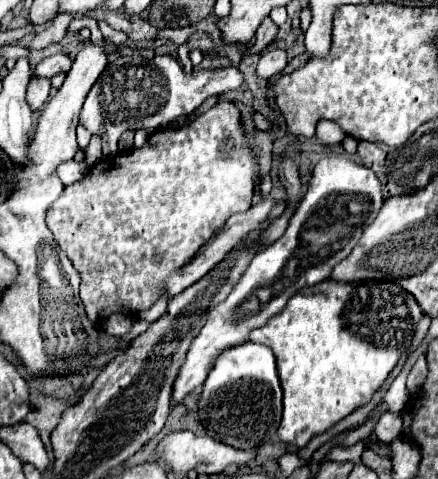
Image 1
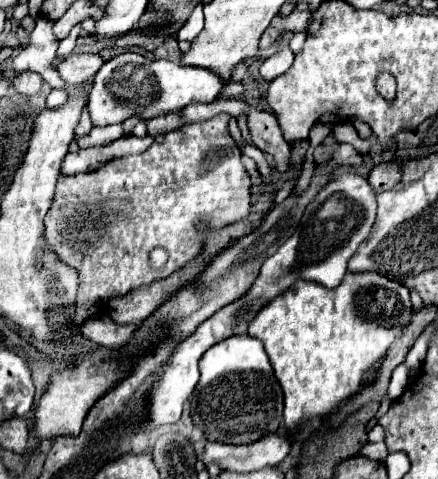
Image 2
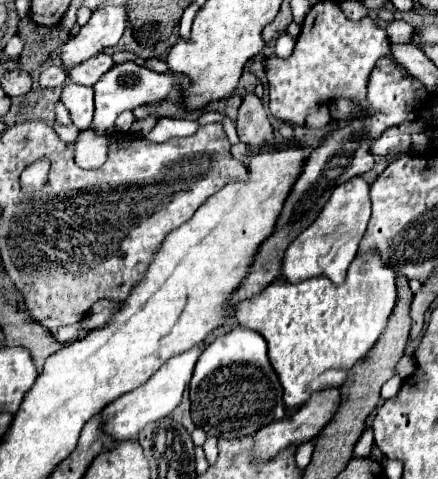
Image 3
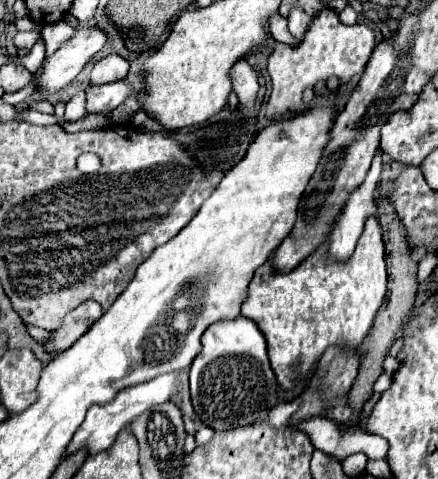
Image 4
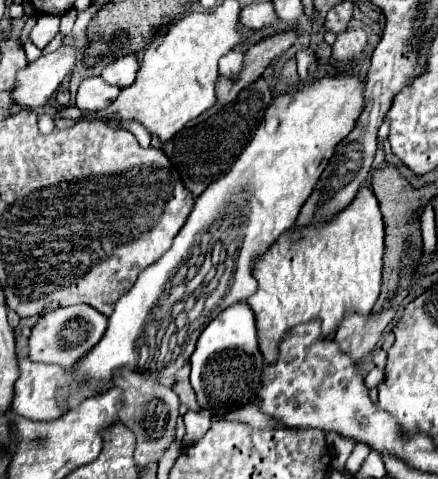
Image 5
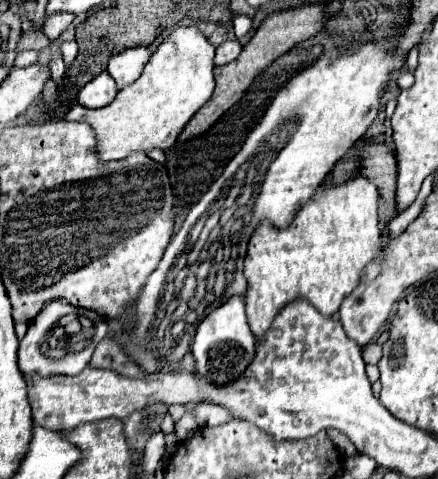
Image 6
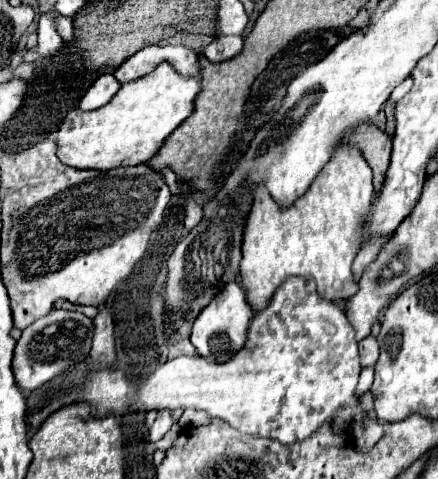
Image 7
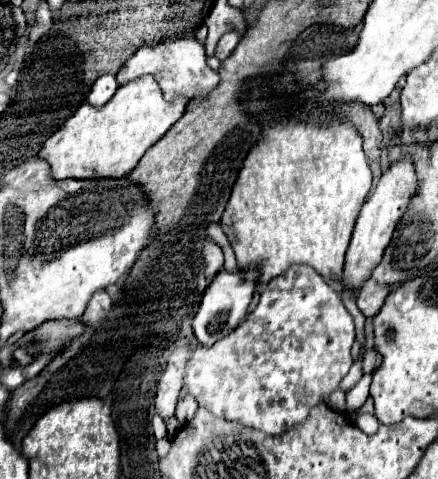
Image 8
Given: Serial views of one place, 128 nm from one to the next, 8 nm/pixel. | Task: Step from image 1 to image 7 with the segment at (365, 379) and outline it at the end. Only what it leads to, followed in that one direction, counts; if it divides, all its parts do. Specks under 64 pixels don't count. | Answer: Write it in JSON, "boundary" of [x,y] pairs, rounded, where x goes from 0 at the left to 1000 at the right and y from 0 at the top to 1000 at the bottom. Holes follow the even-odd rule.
{"boundary":[[[776,301],[717,372],[708,392],[667,426],[639,434],[603,384],[580,397],[580,422],[553,493],[553,597],[566,635],[594,651],[658,576],[712,576],[731,618],[781,635],[813,614],[804,547],[826,514],[826,451],[854,409],[849,355],[813,305]]]}

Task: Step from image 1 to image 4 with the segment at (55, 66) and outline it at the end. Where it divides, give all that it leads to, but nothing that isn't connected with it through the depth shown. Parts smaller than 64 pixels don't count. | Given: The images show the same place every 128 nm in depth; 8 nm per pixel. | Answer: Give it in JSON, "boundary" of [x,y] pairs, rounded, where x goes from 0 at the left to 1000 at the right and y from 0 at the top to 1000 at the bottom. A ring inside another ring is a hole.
{"boundary":[[[251,113],[215,134],[205,175],[251,175],[251,171],[283,167],[292,159],[292,146],[297,146],[292,125],[283,125],[269,113]]]}

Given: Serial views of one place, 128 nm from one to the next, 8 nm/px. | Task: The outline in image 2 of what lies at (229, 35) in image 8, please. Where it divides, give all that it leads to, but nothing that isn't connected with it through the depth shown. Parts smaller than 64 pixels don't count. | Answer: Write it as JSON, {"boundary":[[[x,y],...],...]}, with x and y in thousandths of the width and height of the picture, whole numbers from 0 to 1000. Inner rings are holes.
{"boundary":[[[571,221],[566,230],[566,271],[575,284],[575,301],[598,317],[616,317],[630,334],[630,351],[639,363],[658,363],[662,334],[662,301],[648,292],[635,251],[626,238]]]}

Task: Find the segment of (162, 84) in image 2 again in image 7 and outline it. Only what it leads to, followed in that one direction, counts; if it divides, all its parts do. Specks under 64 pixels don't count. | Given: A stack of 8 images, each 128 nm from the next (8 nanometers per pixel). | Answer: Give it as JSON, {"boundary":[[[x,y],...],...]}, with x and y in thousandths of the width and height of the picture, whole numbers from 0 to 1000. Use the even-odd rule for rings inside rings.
{"boundary":[[[233,154],[219,163],[219,171],[201,184],[201,192],[183,209],[187,230],[219,230],[256,209],[256,200],[269,192],[274,171],[260,163],[260,154]]]}

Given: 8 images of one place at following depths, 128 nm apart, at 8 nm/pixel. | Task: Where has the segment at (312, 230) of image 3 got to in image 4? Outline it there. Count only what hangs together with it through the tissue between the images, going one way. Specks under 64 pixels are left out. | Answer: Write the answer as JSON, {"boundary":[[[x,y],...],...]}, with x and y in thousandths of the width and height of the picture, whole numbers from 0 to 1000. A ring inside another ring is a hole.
{"boundary":[[[836,367],[836,380],[799,405],[790,434],[781,438],[758,484],[749,489],[753,530],[767,534],[767,543],[785,547],[790,539],[799,539],[799,530],[808,526],[808,514],[831,480],[836,451],[858,443],[854,397],[858,397],[863,380],[868,380],[868,367]]]}

